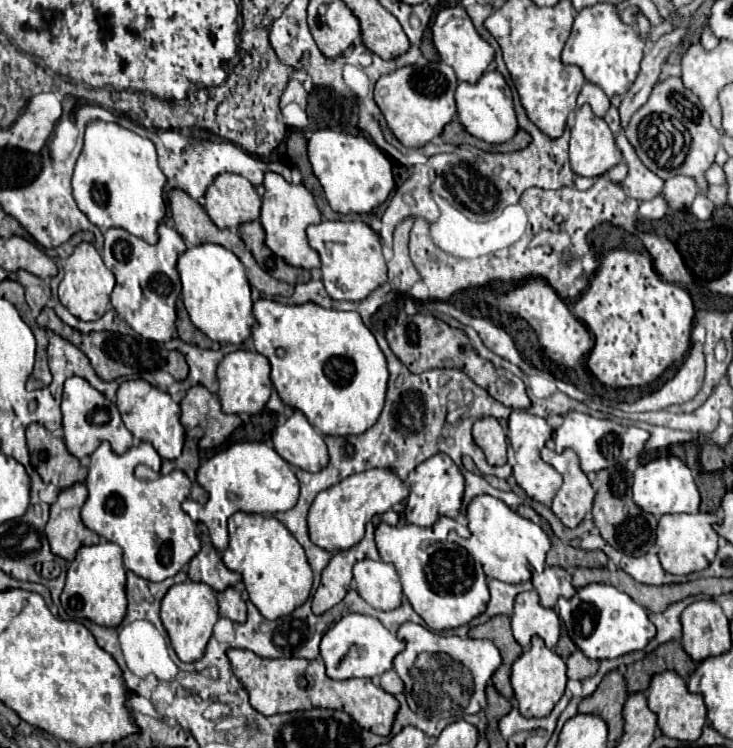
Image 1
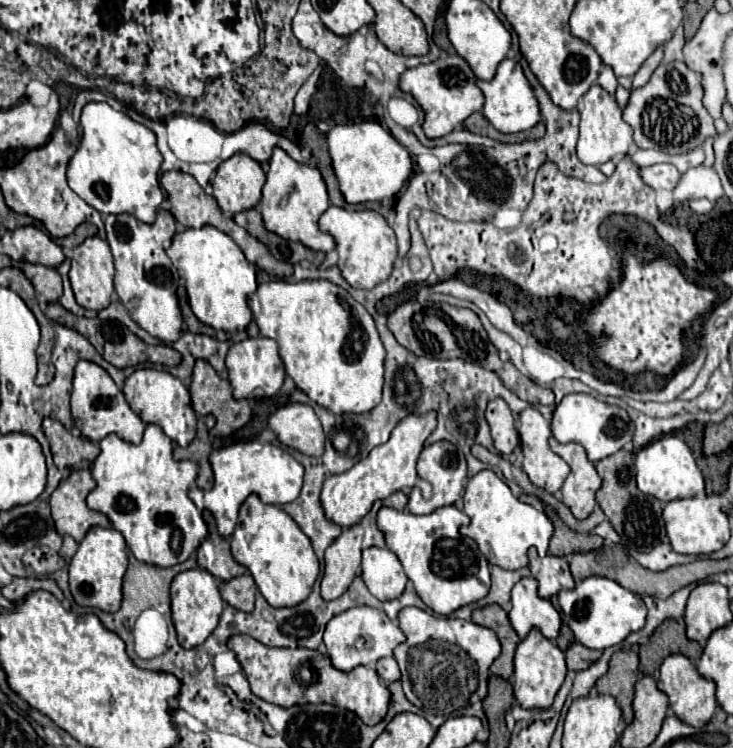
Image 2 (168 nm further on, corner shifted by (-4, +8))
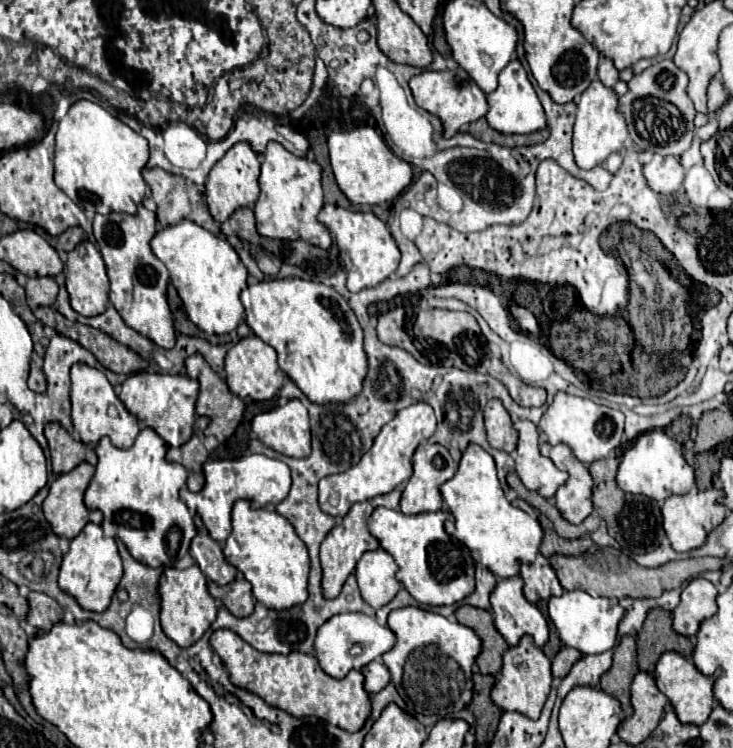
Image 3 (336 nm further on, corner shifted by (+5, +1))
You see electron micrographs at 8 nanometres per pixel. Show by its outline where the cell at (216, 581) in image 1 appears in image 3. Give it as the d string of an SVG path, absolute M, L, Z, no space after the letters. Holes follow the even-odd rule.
M203 526L197 530L197 536L191 542L189 554L195 558L201 572L213 582L217 582L219 586L225 586L235 580L237 570L225 560L219 542L215 542Z

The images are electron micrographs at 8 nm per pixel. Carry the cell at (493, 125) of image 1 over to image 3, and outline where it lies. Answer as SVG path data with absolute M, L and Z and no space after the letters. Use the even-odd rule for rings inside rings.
M511 60L505 70L499 74L499 86L495 92L487 94L489 100L489 112L487 112L487 120L489 126L495 128L497 132L503 134L531 134L535 130L541 130L547 126L547 116L545 110L541 106L541 100L537 98L537 92L533 88L533 84L527 78L525 68L521 66L519 60Z

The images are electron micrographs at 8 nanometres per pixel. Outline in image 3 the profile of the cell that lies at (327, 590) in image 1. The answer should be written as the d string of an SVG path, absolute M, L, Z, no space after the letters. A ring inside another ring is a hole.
M395 488L389 494L353 504L351 510L341 518L341 522L337 526L333 526L333 530L327 534L327 538L321 542L321 566L323 566L323 592L327 598L335 598L341 592L343 582L347 580L347 576L355 570L355 564L359 562L359 558L363 556L363 552L367 550L377 550L379 548L379 540L373 538L367 530L367 520L371 516L371 512L377 506L387 506L387 508L399 508L399 498L401 498L401 490Z

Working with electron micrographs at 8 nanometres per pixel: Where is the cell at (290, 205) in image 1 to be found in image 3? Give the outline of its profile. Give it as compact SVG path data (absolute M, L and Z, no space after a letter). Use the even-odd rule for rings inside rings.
M269 142L263 164L261 164L261 196L255 204L257 232L267 238L279 240L307 240L319 248L331 246L329 230L317 220L323 208L323 188L321 188L321 166L315 160L299 158L287 152L279 142Z

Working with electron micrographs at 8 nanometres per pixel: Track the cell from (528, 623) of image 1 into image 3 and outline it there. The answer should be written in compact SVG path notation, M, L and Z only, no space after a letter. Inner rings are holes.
M515 576L515 578L501 578L497 582L497 586L491 592L491 612L493 612L495 626L497 626L499 634L507 640L509 646L517 646L523 634L533 636L533 640L535 640L535 644L539 648L543 648L545 642L549 640L547 620L543 618L543 614L539 612L536 604L525 600L525 596L523 596L523 580L519 576Z

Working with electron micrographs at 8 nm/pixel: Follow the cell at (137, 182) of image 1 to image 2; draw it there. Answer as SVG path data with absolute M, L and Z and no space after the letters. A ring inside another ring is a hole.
M88 103L82 109L80 125L82 125L82 139L80 139L76 155L72 157L68 165L68 173L66 173L70 189L104 215L130 213L142 223L148 223L148 225L154 223L158 207L164 201L160 181L158 181L158 173L162 167L162 155L156 147L156 135L148 127L132 121L126 113L114 111L108 103Z

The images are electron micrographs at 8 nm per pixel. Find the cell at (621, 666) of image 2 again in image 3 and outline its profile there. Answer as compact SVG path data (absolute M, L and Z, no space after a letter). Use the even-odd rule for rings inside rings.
M623 636L613 654L613 666L609 668L609 672L601 676L599 688L609 692L621 702L625 716L633 714L633 708L629 702L629 686L637 672L639 668L635 662L635 636Z

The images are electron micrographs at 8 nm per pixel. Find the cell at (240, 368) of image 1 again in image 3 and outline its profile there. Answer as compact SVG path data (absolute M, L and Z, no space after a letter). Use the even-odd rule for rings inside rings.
M257 336L241 338L227 352L225 372L227 372L227 386L231 388L231 392L241 396L241 398L249 396L253 400L269 400L269 398L273 398L273 394L277 394L281 390L283 380L285 380L285 372L277 364L277 352Z

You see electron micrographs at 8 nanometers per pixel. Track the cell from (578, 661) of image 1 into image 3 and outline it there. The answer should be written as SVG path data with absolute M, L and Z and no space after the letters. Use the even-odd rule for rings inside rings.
M563 646L557 656L553 658L553 676L557 678L565 678L567 672L571 670L571 666L581 658L581 652L577 652L575 648L569 648L569 646Z

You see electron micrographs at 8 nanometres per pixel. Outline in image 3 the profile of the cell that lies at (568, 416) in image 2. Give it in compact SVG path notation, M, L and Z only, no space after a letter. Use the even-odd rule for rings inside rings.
M557 392L553 402L549 404L547 412L543 414L541 422L537 424L539 430L547 436L547 442L551 446L555 444L567 444L573 454L583 462L583 464L591 464L599 458L609 456L609 452L613 452L621 440L623 440L623 412L607 408L603 404L595 404L589 398L581 398L581 396L571 396L567 392ZM609 418L615 426L611 436L603 434L603 420Z

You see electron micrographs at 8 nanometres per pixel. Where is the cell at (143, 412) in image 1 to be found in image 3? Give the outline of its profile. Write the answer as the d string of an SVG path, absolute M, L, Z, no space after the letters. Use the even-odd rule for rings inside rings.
M137 372L127 376L121 384L121 402L125 408L137 416L143 426L153 428L169 446L183 446L193 432L195 422L195 402L199 396L197 380L185 374L155 374L155 372Z

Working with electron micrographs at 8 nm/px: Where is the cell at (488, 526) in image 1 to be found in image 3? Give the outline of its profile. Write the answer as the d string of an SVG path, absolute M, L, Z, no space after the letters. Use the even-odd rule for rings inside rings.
M469 444L463 450L463 456L461 456L457 474L451 480L447 480L445 484L441 484L439 490L441 490L443 500L449 506L449 510L451 510L454 518L453 521L447 521L445 523L446 532L451 537L463 542L471 550L471 556L477 562L481 562L483 566L487 566L495 576L499 576L499 578L511 578L511 576L519 574L521 562L523 564L529 564L529 562L535 560L537 550L539 550L539 542L543 538L541 524L537 522L537 518L531 518L527 512L523 512L523 510L519 510L519 508L515 508L515 506L511 506L507 502L507 498L503 494L503 488L501 488L499 480L497 480L495 460L479 444Z

